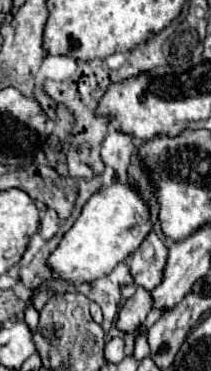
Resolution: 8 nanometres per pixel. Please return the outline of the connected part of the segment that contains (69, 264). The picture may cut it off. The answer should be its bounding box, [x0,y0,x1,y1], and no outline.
[47,181,151,285]

